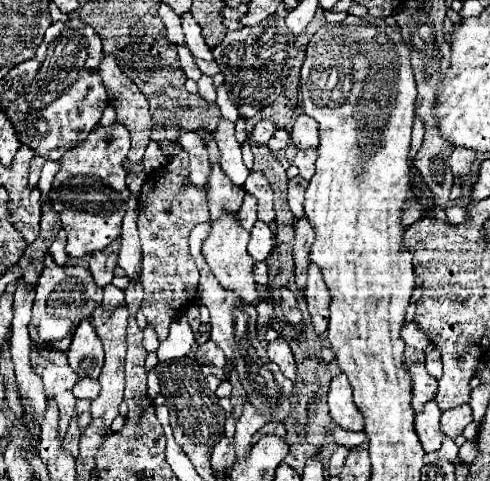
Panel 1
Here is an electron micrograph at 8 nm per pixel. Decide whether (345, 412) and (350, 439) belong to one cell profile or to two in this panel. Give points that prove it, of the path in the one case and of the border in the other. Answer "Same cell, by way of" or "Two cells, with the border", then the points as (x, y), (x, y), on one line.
Two cells, with the border (334, 425), (343, 427), (348, 431), (360, 432), (364, 430)

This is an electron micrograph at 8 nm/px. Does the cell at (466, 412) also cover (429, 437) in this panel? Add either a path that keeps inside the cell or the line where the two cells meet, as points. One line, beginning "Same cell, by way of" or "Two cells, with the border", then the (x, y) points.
Two cells, with the border (441, 411), (440, 427), (441, 432), (443, 432), (445, 436)

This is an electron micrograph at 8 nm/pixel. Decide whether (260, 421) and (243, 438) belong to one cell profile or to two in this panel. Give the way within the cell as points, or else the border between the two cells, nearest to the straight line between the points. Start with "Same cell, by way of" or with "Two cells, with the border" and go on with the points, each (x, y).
Same cell, by way of (243, 435)

